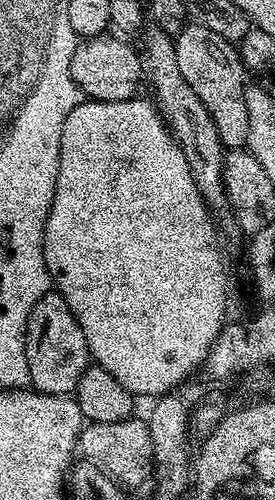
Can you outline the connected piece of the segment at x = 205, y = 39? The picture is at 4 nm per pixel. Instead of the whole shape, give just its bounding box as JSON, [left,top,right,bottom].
[174,22,250,149]

